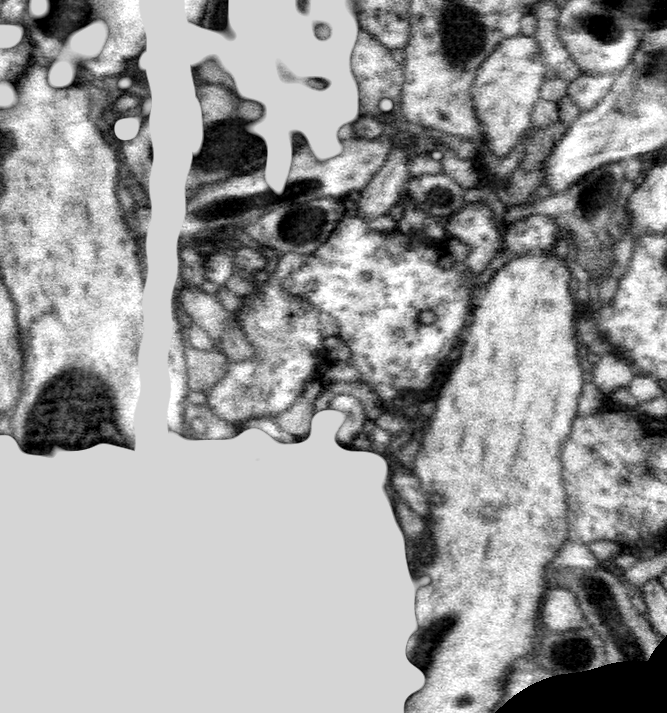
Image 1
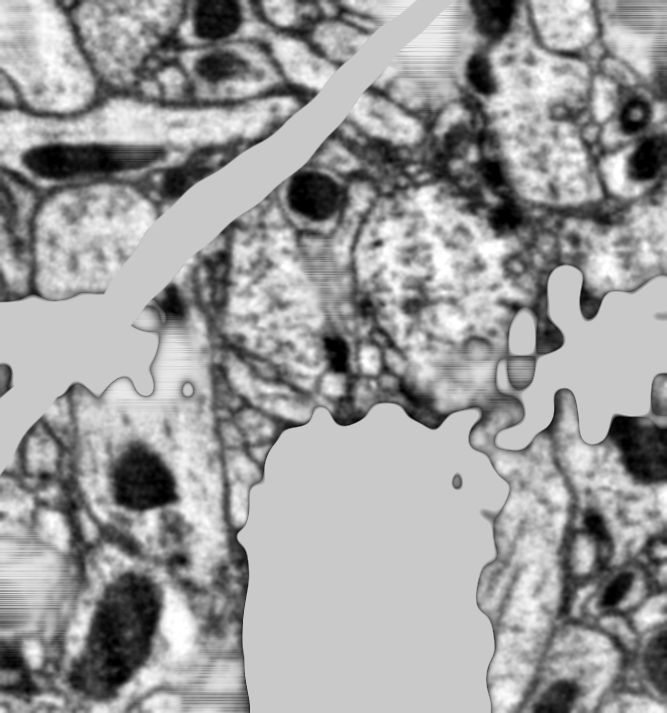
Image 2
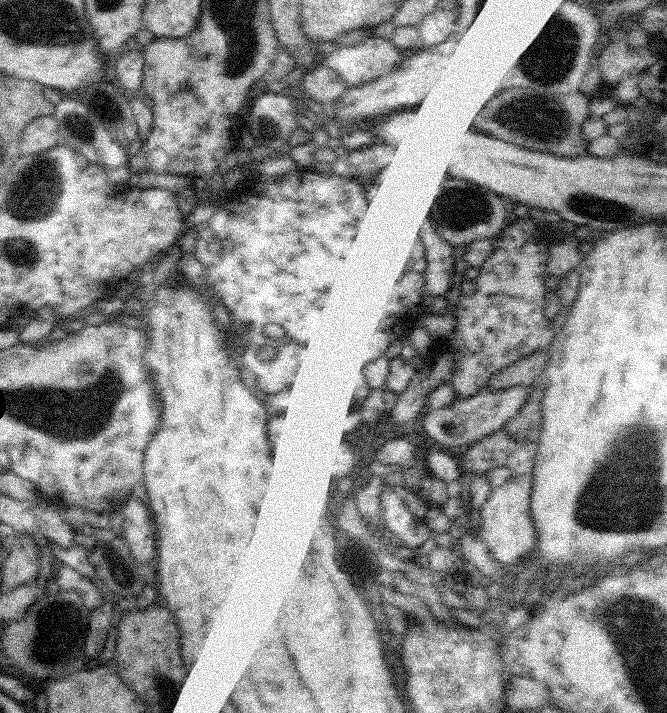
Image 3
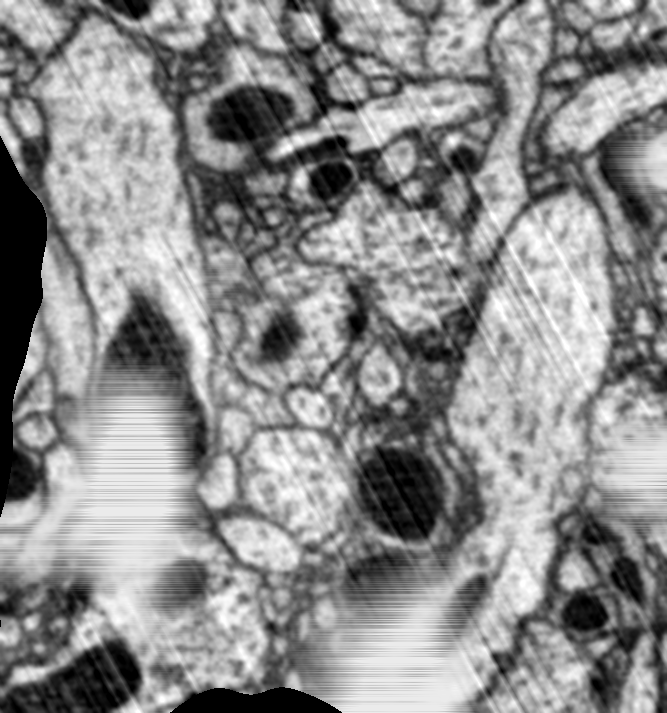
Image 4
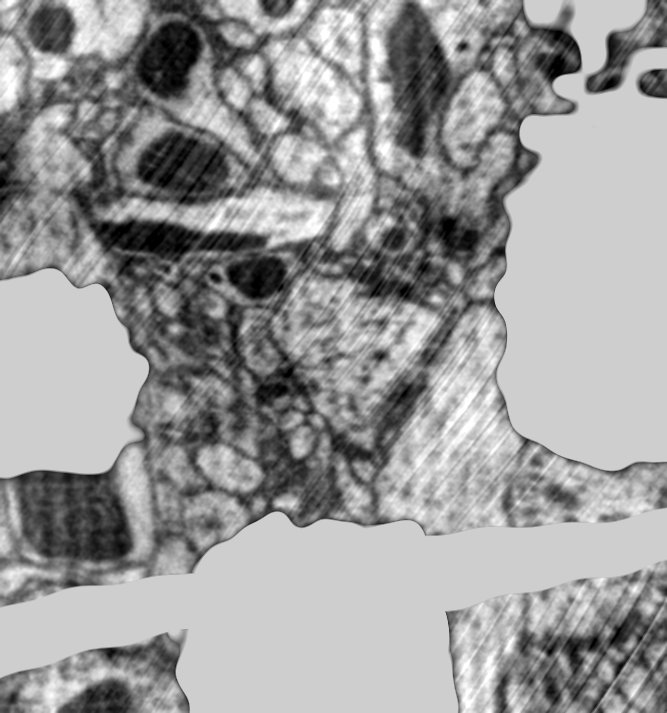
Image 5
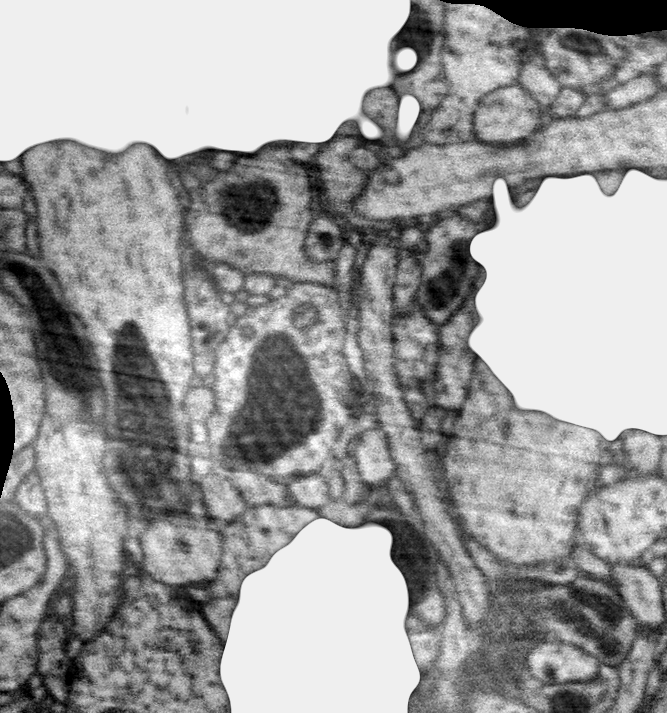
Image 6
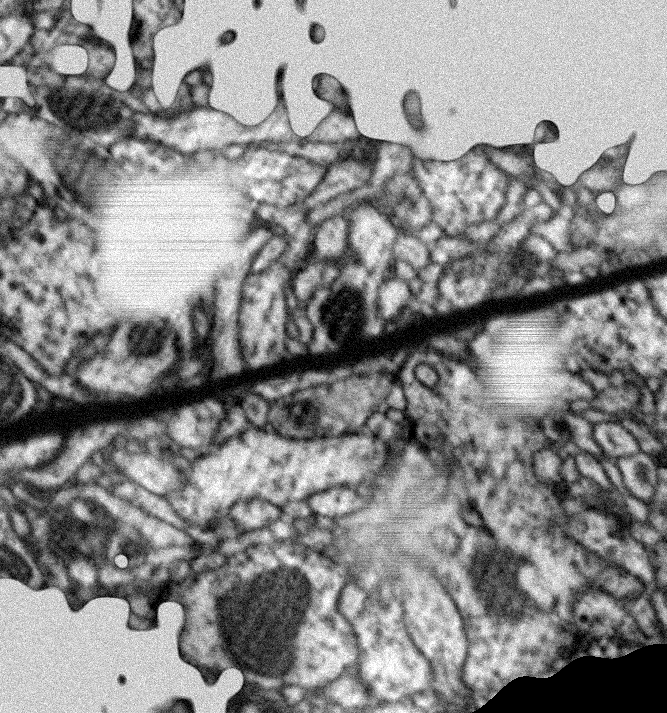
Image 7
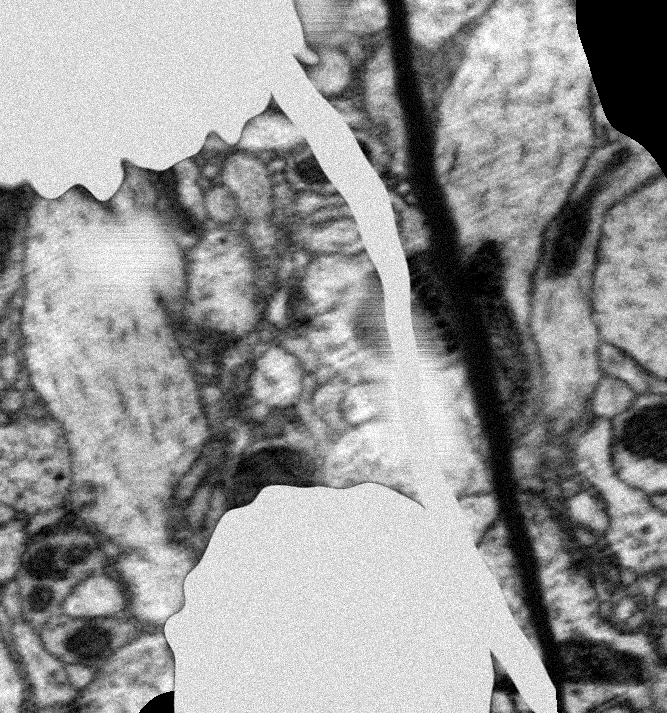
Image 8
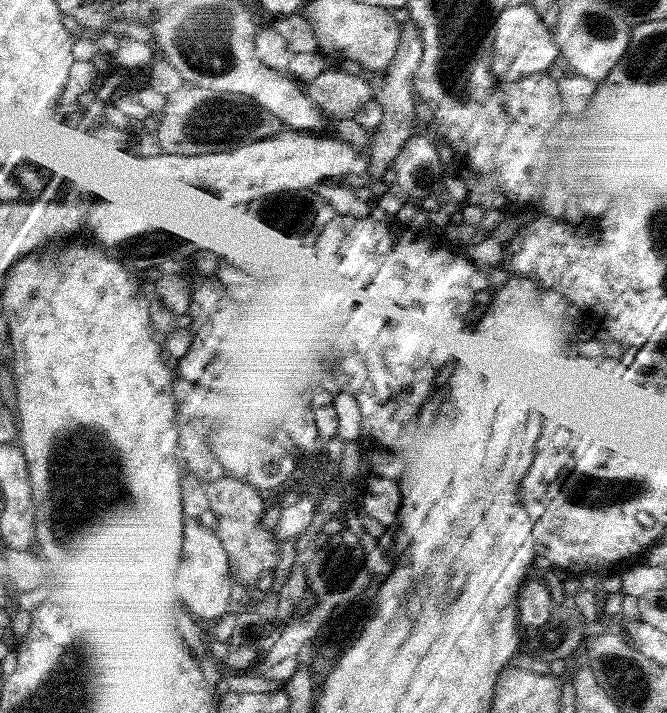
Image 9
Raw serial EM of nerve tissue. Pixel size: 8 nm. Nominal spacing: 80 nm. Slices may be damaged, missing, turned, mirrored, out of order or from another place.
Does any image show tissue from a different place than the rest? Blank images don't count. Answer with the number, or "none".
7

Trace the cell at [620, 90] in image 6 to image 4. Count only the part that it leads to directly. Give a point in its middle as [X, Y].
[608, 37]

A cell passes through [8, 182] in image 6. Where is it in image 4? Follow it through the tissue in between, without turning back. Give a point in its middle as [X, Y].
[27, 113]

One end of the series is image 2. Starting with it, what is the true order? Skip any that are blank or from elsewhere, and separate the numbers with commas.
2, 3, 9, 5, 1, 4, 8, 6

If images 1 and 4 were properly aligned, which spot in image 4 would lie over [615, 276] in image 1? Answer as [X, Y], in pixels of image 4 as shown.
[644, 229]

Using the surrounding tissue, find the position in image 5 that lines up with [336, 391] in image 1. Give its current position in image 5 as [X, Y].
[293, 422]

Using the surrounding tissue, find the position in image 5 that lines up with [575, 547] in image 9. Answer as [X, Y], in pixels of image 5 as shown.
[566, 620]

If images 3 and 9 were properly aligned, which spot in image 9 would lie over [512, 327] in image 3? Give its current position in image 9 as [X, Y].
[215, 365]

